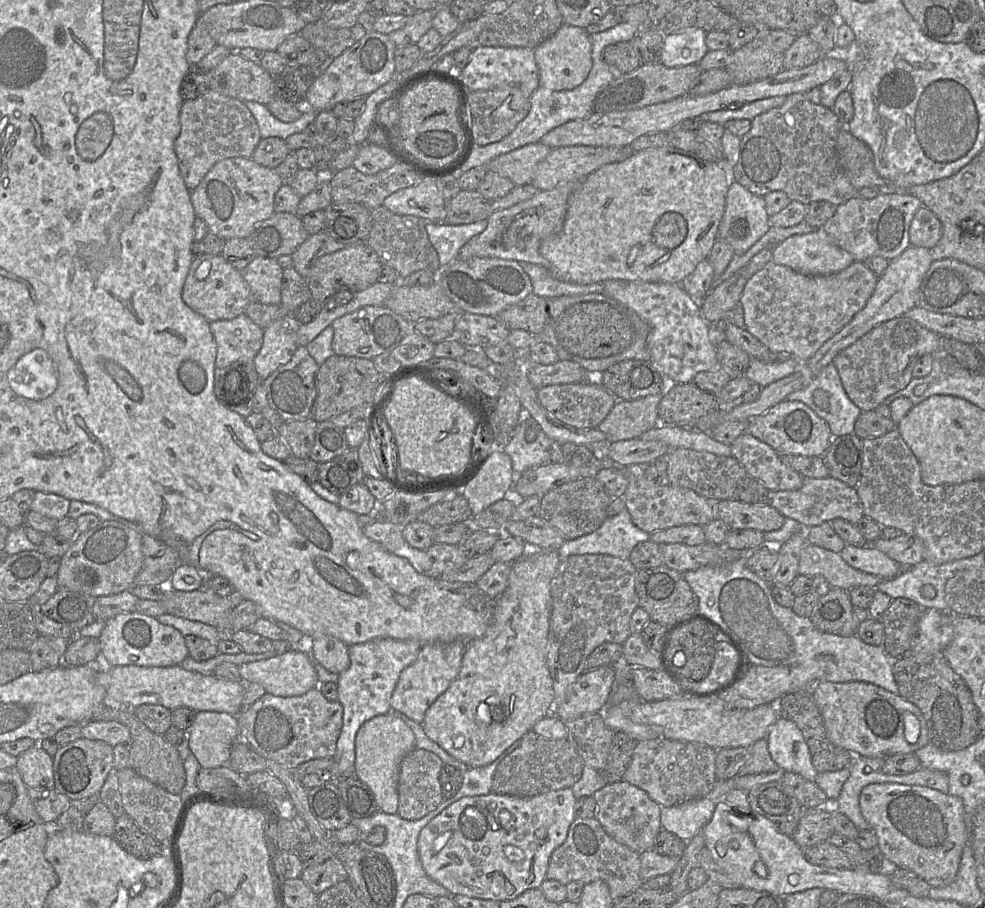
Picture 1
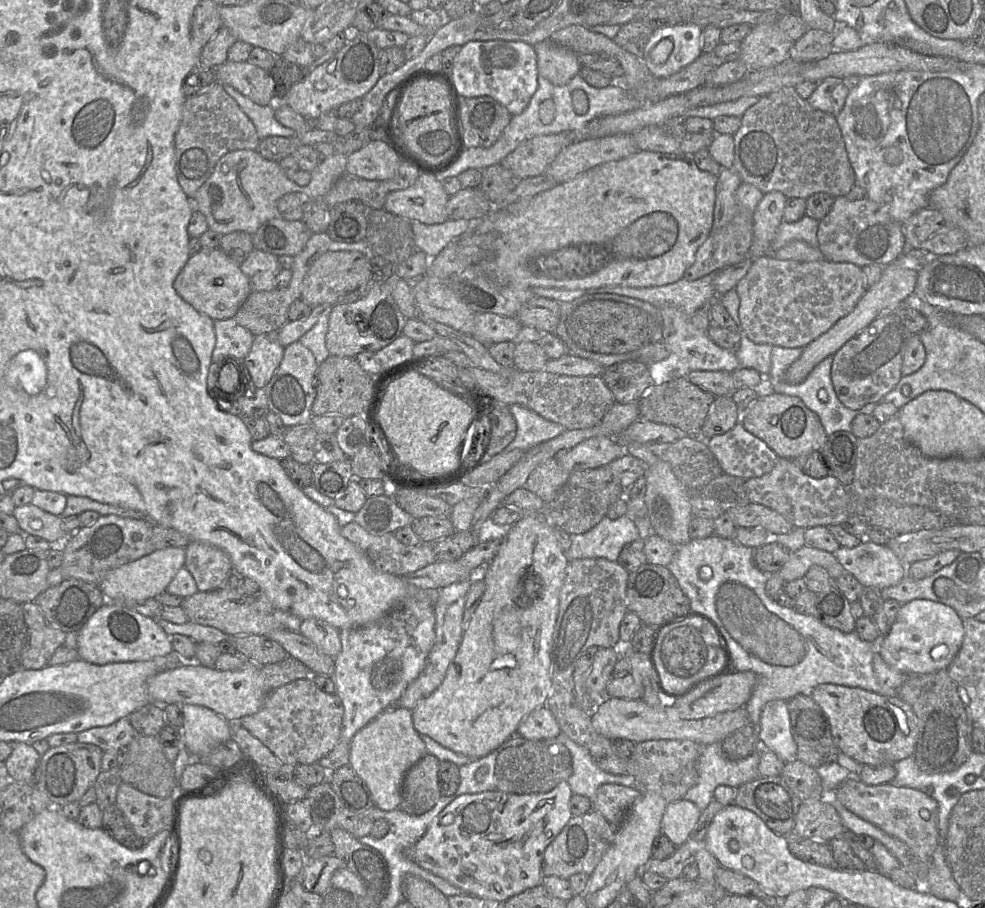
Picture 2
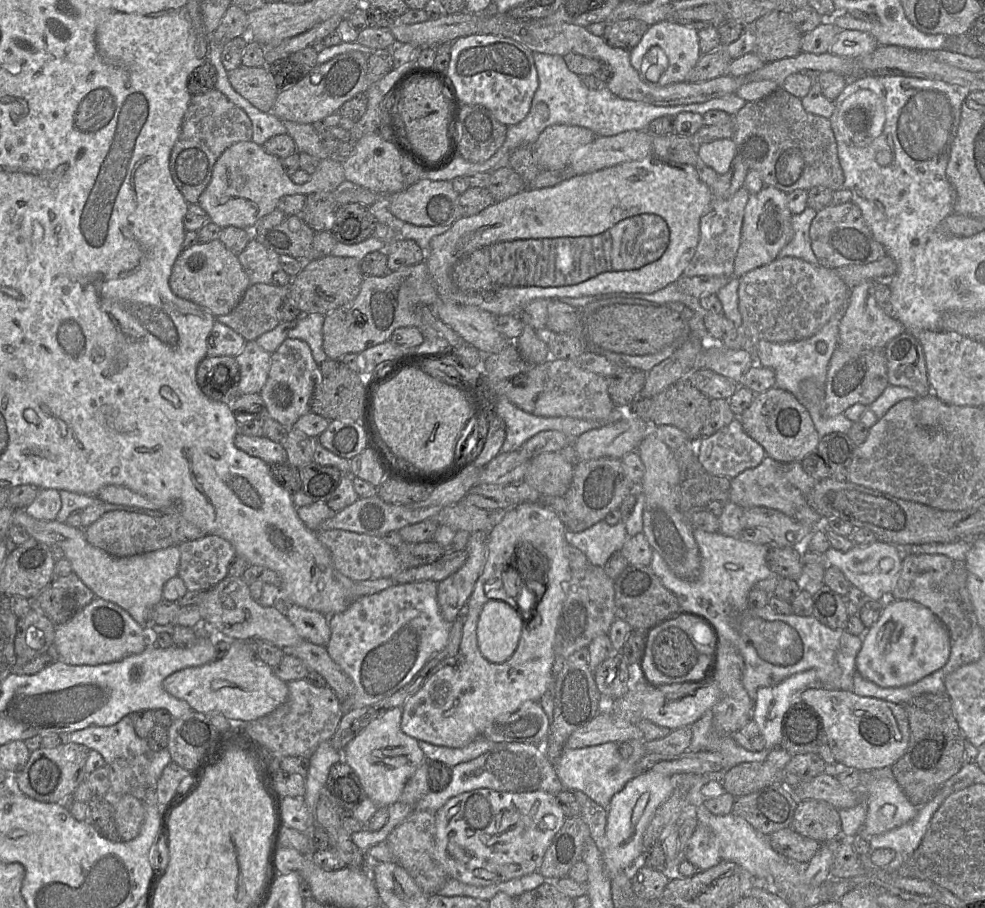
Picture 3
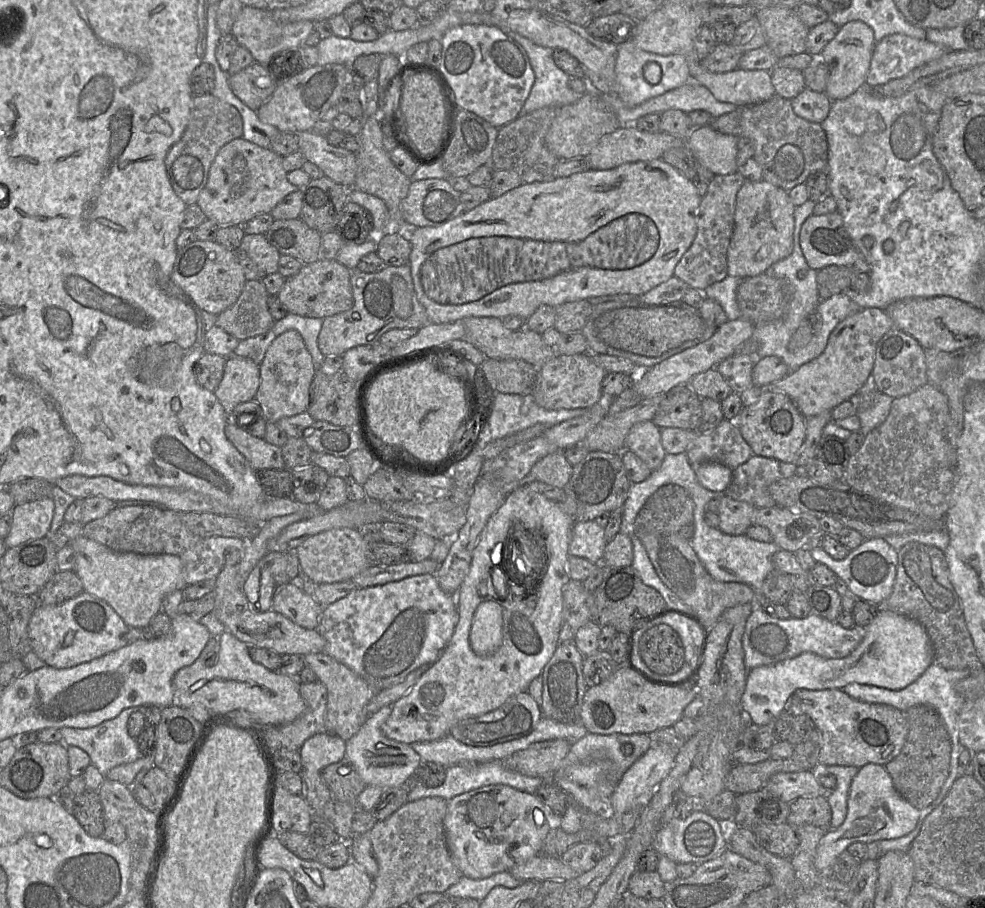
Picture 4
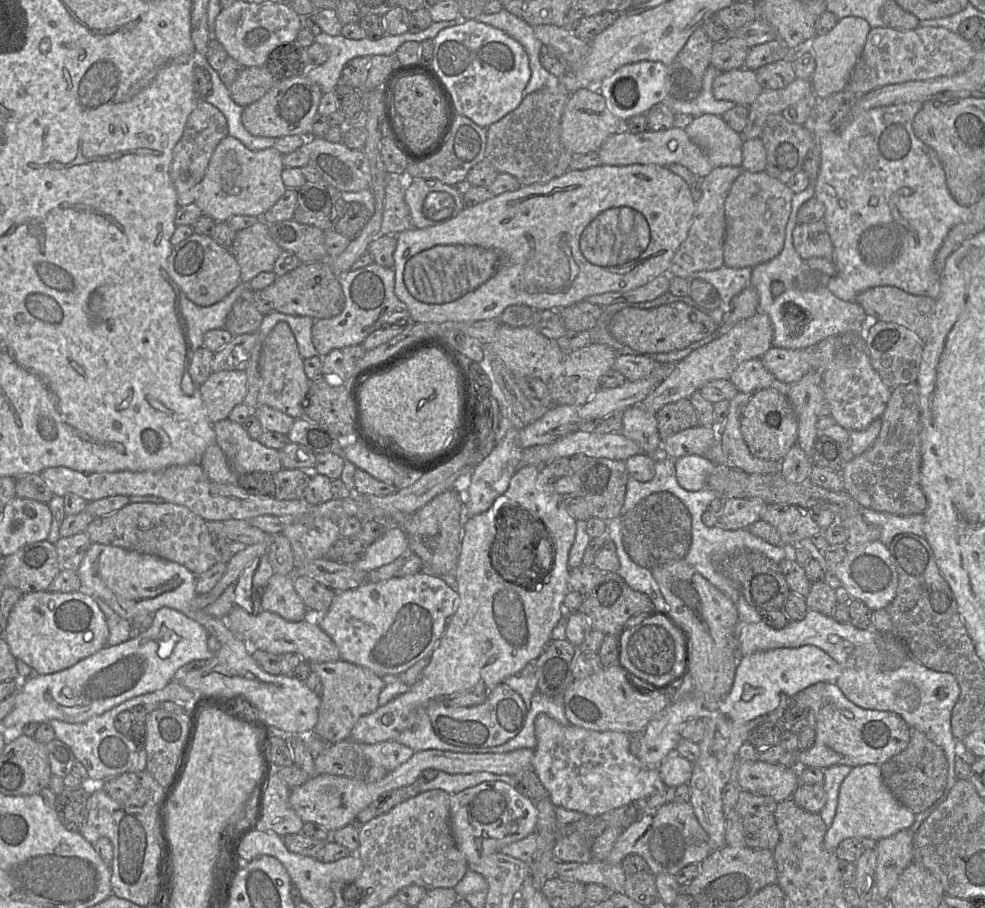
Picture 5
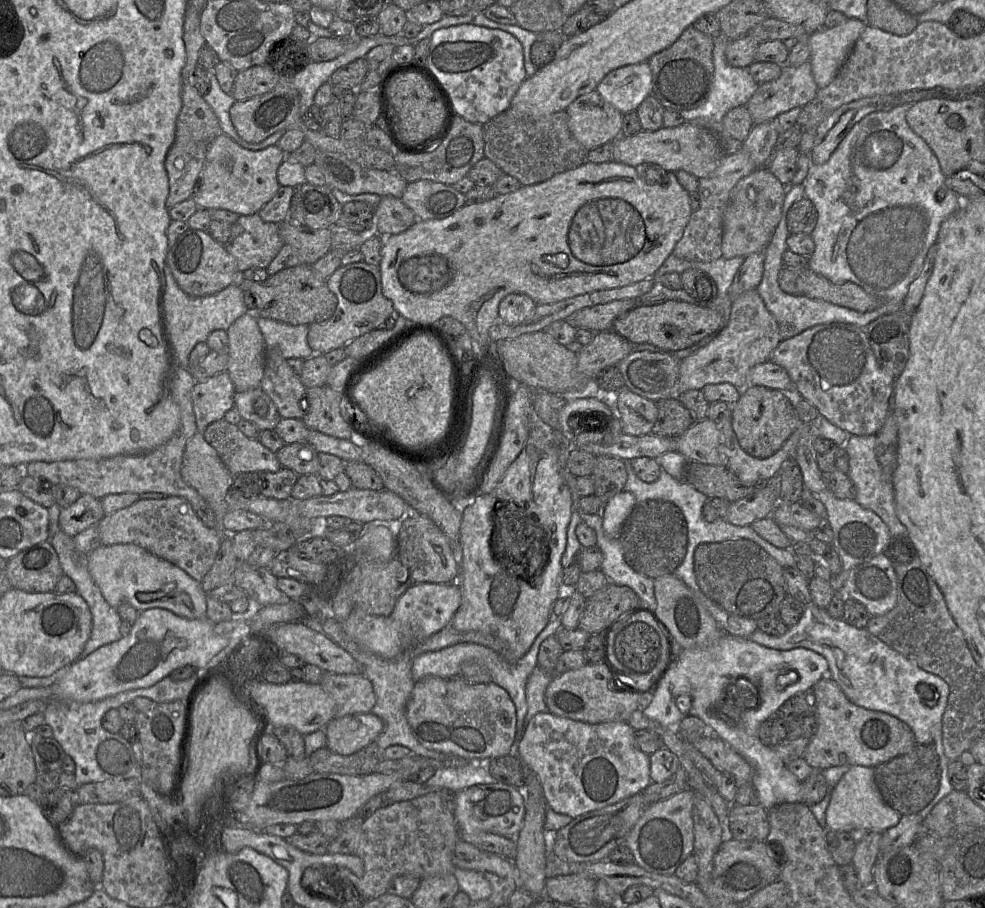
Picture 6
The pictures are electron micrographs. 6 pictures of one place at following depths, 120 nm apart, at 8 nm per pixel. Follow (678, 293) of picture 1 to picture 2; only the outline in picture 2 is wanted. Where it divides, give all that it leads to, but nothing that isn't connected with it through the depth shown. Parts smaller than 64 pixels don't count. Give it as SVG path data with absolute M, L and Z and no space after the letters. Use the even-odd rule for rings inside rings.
M661 307L663 319L663 336L669 354L678 357L677 376L686 377L694 370L726 371L733 373L740 367L736 353L716 345L707 335L707 332L696 329L691 323L689 315L675 307Z

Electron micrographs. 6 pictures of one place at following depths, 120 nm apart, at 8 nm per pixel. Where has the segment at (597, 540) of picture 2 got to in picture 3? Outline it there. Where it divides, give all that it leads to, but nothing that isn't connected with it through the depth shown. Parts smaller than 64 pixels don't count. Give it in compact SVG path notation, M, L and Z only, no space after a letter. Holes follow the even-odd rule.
M602 520L581 532L567 532L567 542L582 551L590 564L603 567L629 539L625 522L609 525Z

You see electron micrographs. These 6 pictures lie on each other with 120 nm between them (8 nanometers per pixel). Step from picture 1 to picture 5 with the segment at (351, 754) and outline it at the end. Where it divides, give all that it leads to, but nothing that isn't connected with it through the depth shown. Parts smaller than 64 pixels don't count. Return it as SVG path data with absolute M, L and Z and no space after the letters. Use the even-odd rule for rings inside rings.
M421 571L416 574L407 575L404 577L394 576L391 579L379 583L364 582L356 588L337 592L329 609L322 615L322 618L319 620L319 626L332 638L332 640L337 645L340 651L341 660L367 668L379 677L398 676L412 667L419 660L432 655L438 641L446 630L449 620L454 615L457 605L458 592L448 579L444 579L441 576L430 572Z

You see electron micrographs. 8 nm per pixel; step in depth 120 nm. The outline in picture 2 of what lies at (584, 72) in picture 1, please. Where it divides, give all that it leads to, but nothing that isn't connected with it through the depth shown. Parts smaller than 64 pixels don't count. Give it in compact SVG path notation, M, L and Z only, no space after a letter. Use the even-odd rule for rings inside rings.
M550 40L534 45L537 56L538 75L555 86L566 85L580 73L578 54L569 48L557 45Z

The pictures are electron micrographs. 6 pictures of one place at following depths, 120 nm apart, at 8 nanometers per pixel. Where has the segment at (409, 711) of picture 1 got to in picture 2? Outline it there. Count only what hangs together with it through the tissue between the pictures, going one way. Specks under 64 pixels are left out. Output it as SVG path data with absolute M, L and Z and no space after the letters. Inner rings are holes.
M472 580L452 583L438 591L434 604L435 612L435 642L427 657L426 664L420 675L406 688L401 695L398 706L413 710L418 702L433 693L443 682L446 672L456 656L464 633L462 626L466 597Z

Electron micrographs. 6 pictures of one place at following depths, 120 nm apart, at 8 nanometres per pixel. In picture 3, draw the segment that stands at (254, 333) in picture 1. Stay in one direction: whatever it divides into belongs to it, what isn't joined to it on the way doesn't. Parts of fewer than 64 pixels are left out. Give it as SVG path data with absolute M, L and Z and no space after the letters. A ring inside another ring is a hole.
M216 321L207 339L207 356L237 356L246 340L232 328Z

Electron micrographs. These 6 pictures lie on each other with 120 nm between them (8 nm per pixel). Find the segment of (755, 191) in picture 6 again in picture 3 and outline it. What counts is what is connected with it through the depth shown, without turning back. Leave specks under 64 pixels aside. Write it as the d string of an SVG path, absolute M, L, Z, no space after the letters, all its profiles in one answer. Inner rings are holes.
M764 186L758 193L749 195L744 210L740 245L734 260L734 277L740 278L777 259L779 252L793 238L792 215L788 208L787 193L777 188Z

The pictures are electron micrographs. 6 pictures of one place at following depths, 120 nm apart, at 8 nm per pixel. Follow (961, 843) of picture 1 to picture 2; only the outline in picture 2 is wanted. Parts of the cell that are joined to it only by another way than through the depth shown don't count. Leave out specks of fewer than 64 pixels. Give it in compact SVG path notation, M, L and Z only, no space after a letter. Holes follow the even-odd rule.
M849 777L830 795L847 810L902 841L923 863L930 863L942 843L938 828L938 803L927 793L893 784L867 785L856 777Z

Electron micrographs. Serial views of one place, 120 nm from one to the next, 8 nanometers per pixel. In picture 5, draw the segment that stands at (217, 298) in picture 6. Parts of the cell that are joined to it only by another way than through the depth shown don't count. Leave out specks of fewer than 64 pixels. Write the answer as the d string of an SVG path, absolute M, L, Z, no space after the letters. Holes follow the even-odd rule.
M240 282L227 296L210 306L195 304L181 290L180 307L192 349L203 346L203 337L207 331L224 327L232 305L248 288L248 284Z

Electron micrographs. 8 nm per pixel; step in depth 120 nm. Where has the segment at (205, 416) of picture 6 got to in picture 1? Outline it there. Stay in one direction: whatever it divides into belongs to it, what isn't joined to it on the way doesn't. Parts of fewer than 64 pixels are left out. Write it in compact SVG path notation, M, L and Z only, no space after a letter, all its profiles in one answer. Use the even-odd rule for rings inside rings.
M287 315L264 328L262 346L252 363L261 380L265 380L273 371L291 360L299 346L297 332L300 325L293 315Z

